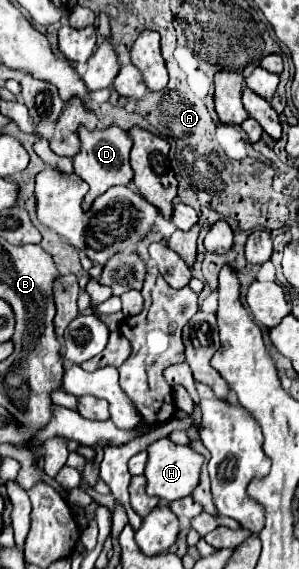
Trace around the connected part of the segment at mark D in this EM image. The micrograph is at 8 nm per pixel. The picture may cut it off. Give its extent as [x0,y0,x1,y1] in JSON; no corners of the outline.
[72,124,132,208]

